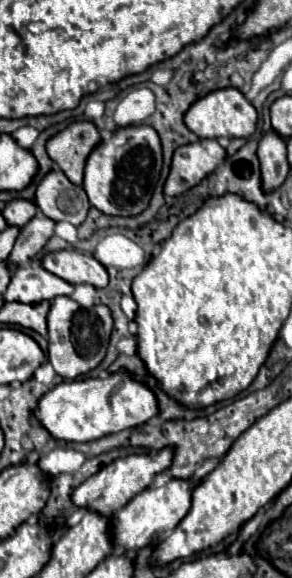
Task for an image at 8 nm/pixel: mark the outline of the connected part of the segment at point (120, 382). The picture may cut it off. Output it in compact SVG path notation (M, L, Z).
M112 372L108 378L68 380L42 396L36 408L38 422L58 440L90 442L124 428L146 424L158 414L158 398L148 384L130 376L130 372Z

